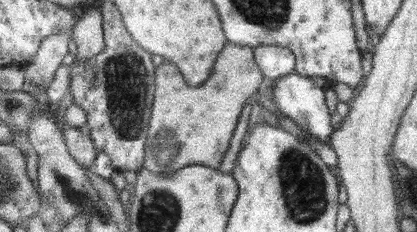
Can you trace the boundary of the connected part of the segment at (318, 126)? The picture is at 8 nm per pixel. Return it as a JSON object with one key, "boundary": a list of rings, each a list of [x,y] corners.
{"boundary":[[[295,72],[275,80],[275,83],[273,91],[274,104],[281,110],[282,114],[292,119],[299,127],[309,132],[309,135],[314,136],[320,143],[327,143],[329,137],[335,131],[336,121],[329,112],[329,108],[327,108],[323,89],[314,85],[311,78],[303,77]]]}

